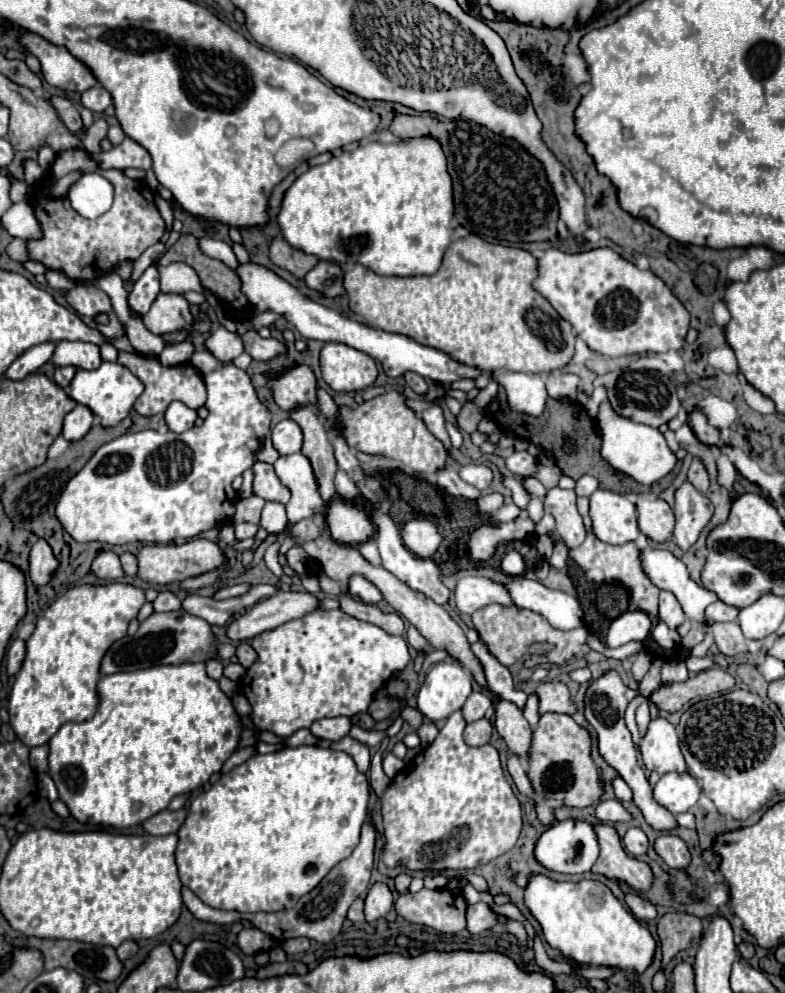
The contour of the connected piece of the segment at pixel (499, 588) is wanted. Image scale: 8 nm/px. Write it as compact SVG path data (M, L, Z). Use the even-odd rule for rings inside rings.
M463 577L455 587L455 603L461 613L473 615L477 609L489 603L511 605L511 597L503 585L489 581L487 577Z

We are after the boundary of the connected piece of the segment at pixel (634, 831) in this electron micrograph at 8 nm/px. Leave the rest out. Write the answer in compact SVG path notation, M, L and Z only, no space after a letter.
M631 827L627 829L623 837L623 845L625 845L625 851L629 851L633 857L641 857L647 853L649 841L647 841L647 835L639 827Z

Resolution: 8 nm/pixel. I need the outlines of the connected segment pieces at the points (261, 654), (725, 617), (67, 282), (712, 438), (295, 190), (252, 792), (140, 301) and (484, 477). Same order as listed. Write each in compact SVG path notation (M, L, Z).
M341 609L315 611L283 623L255 637L251 647L257 659L241 681L243 694L253 707L251 719L259 731L271 731L281 737L309 729L323 717L365 713L375 693L411 661L403 637L393 637Z
M715 601L713 605L707 607L705 615L711 617L711 621L737 621L739 609L731 607L731 605L725 605L723 601Z
M48 270L45 273L47 284L54 290L71 289L76 283L59 271Z
M693 409L689 413L689 421L691 421L691 427L693 427L693 431L695 431L695 435L697 435L697 439L701 443L705 443L705 445L717 445L717 441L719 441L719 429L713 427L707 421L707 417L705 417L705 413L701 409Z
M415 137L415 141L399 141L399 143L379 143L379 141L371 141L365 145L359 145L355 151L345 151L339 157L333 157L329 163L325 165L317 165L311 167L309 171L305 171L301 177L295 179L295 183L287 189L283 205L281 205L281 213L277 217L281 233L285 237L285 241L291 247L297 247L305 253L311 253L319 259L329 259L329 261L337 261L341 265L353 265L353 263L361 263L367 269L379 273L379 275L399 275L399 277L409 277L409 275L433 275L437 273L437 269L441 267L443 255L447 251L447 247L451 245L451 222L455 213L455 205L453 200L452 179L447 170L447 161L445 155L441 151L439 141L431 141L431 137Z
M301 745L301 747L283 747L275 753L267 753L267 755L253 755L249 761L245 761L243 765L231 769L229 773L221 775L221 779L207 791L197 795L191 805L189 805L189 813L187 813L187 821L179 827L177 837L177 867L179 867L179 877L181 883L185 887L189 887L203 903L215 907L215 909L233 909L233 911L281 911L281 909L289 909L293 907L305 893L309 893L313 887L319 885L319 881L331 871L331 867L335 867L339 861L347 859L353 849L359 843L359 831L363 821L367 819L367 803L369 803L369 781L367 777L355 767L355 761L351 755L347 755L345 751L335 751L335 749L323 749L323 747L309 747L309 745Z
M149 265L145 269L145 273L137 279L137 283L133 285L133 291L129 293L129 305L137 315L145 315L151 307L151 303L155 301L159 293L159 269L157 265Z
M467 463L459 469L459 475L465 483L477 487L479 491L485 491L493 481L493 471L483 463Z

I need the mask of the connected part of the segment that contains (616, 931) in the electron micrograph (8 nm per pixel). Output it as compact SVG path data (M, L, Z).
M535 875L525 889L525 903L541 923L545 941L575 963L643 973L655 957L657 941L651 931L643 927L601 881L581 879L579 883L573 883Z

